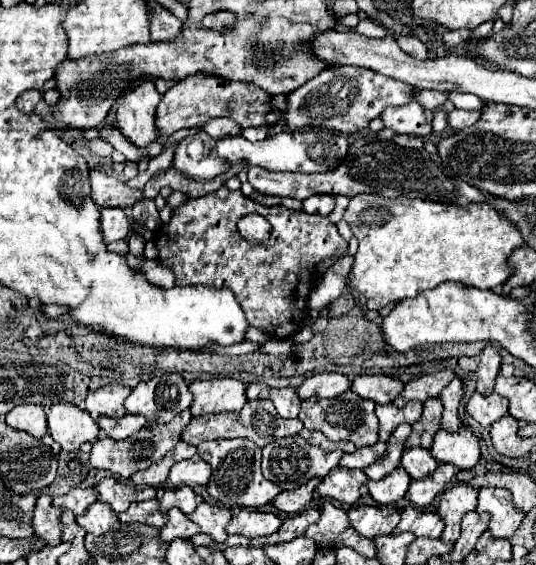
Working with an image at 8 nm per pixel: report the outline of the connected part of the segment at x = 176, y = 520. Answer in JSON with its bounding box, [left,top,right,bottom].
[161,509,199,541]

